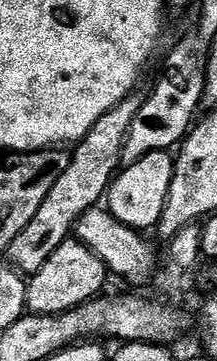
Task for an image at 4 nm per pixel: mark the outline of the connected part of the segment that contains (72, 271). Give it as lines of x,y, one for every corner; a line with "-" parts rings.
76,239
63,242
55,247
55,255
39,267
39,271
28,278
25,291
28,312
66,313
68,309
79,307
84,301
92,301
102,292
107,270
105,264
85,244

